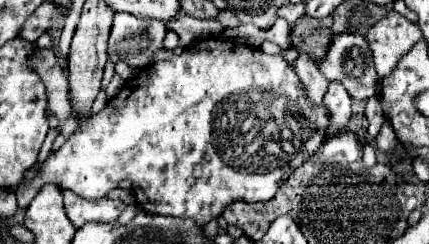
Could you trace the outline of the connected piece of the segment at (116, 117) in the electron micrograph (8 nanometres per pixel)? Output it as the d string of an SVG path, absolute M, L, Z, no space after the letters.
M207 37L207 39L199 39L193 45L189 45L181 55L173 55L171 59L165 59L165 61L155 61L149 67L145 67L143 71L139 71L135 77L131 77L123 85L121 93L115 95L103 111L95 113L85 125L81 125L63 143L63 147L59 151L55 151L47 157L47 161L41 165L41 173L33 181L19 183L17 201L19 201L19 207L27 207L29 201L37 195L37 191L47 183L53 183L59 189L73 189L77 195L81 195L85 199L99 199L99 197L105 197L111 189L115 189L119 185L119 181L127 179L133 183L133 195L137 199L137 205L141 209L145 209L145 213L193 219L199 227L203 227L211 219L221 217L225 207L229 207L235 201L245 201L245 203L269 201L275 195L275 191L279 189L281 181L285 181L285 177L289 177L289 173L293 173L293 169L303 165L321 147L321 143L325 141L325 129L327 129L325 107L319 105L317 109L313 109L313 105L309 105L309 101L301 89L297 73L291 69L291 65L281 55L265 55L257 47L247 47L247 45L235 43L225 37Z

